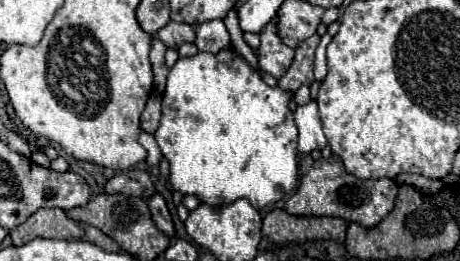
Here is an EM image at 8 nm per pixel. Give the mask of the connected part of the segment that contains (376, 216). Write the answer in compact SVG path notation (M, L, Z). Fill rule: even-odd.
M310 155L300 157L300 187L286 201L286 211L292 215L326 215L326 217L342 217L346 221L354 221L366 229L378 225L394 207L394 199L398 195L398 185L394 179L376 179L364 181L344 171L342 161L332 155L330 159L314 161Z

